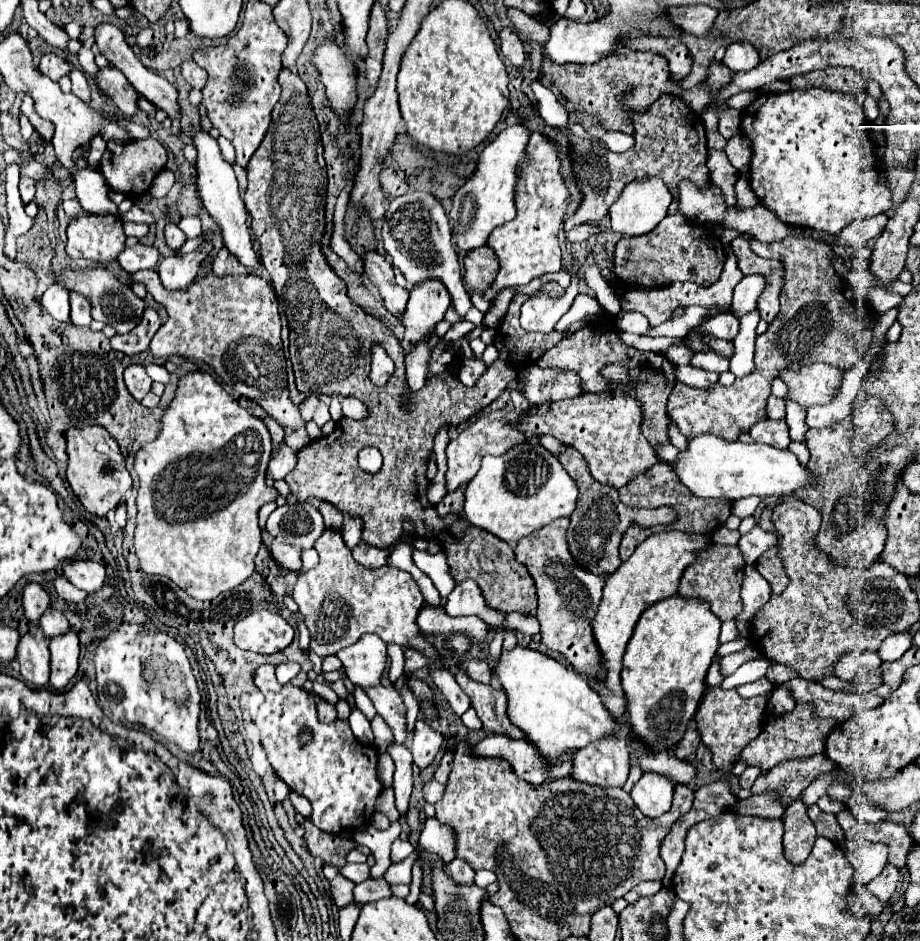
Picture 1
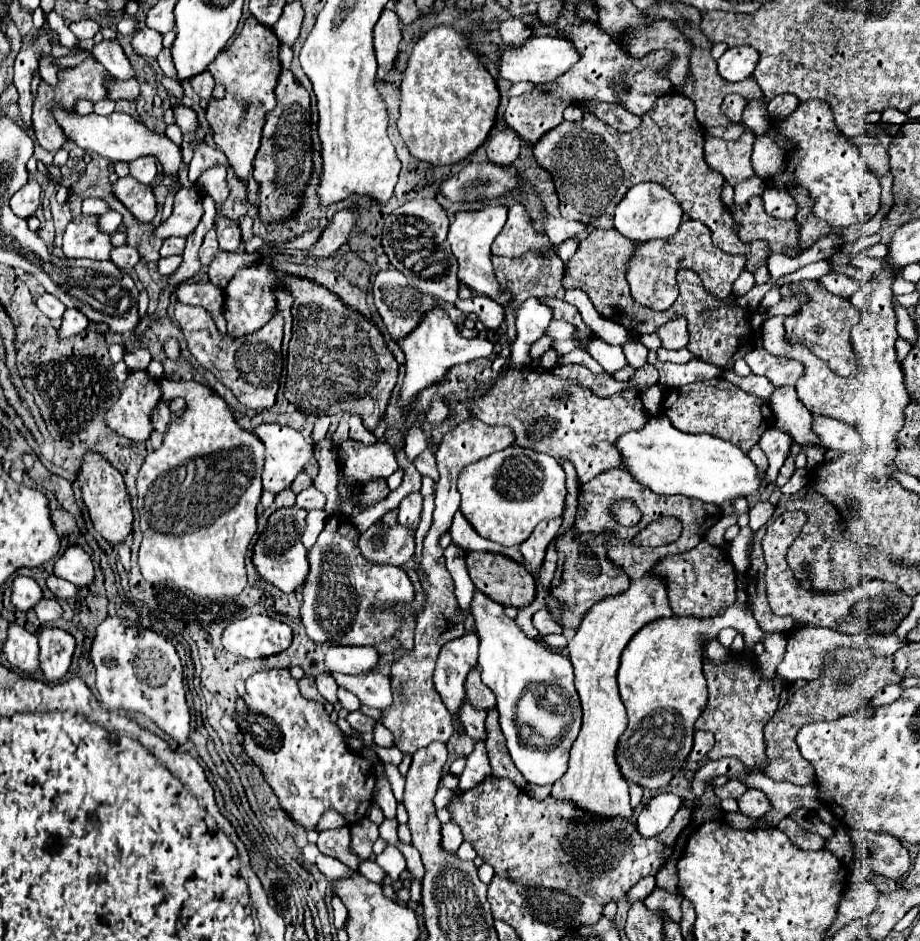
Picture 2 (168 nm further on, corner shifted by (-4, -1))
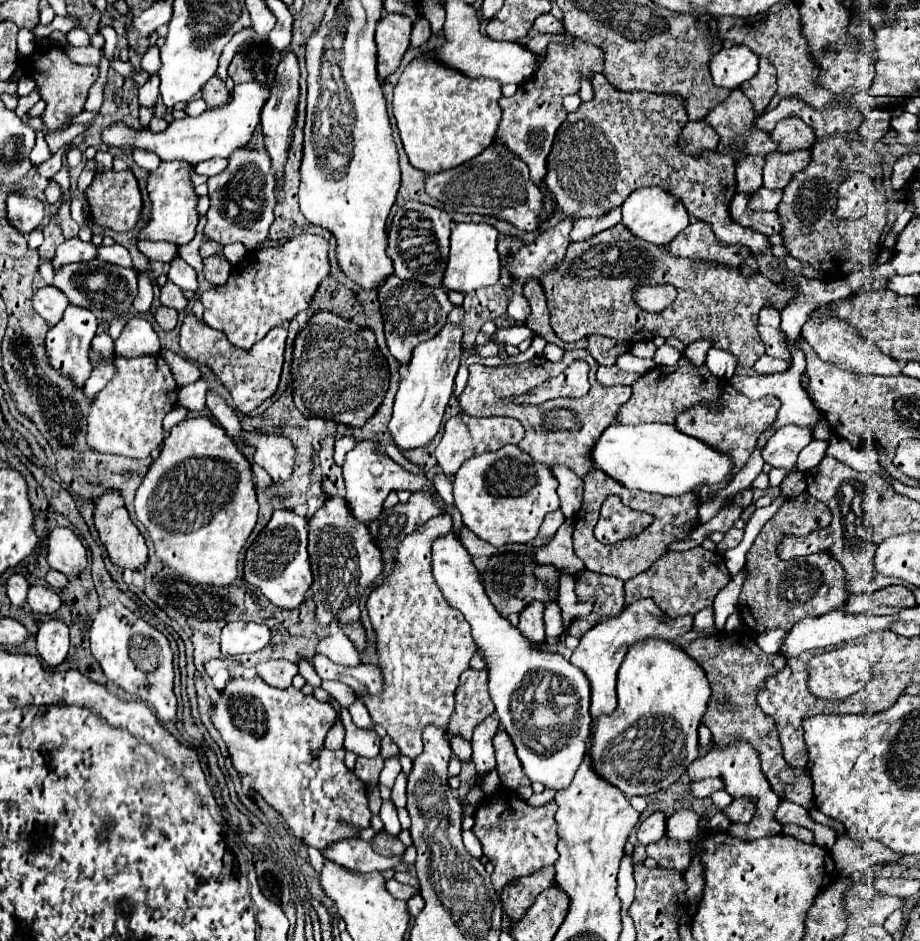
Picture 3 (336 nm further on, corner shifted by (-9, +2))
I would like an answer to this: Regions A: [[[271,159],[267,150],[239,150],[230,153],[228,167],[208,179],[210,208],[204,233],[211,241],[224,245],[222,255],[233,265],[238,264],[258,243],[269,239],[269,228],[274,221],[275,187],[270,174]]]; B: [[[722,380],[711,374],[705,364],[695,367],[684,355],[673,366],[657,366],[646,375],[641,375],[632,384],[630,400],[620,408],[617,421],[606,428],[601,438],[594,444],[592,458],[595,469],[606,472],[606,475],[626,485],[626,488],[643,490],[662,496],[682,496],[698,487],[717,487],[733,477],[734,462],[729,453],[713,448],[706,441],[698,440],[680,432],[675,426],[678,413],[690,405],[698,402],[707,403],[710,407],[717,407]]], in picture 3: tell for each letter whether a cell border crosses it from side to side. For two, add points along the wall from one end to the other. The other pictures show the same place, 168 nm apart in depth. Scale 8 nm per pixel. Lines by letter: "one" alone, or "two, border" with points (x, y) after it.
A: two, border (224, 245), (239, 240), (247, 250)
B: two, border (617, 422), (625, 424), (640, 424), (644, 422), (674, 424)

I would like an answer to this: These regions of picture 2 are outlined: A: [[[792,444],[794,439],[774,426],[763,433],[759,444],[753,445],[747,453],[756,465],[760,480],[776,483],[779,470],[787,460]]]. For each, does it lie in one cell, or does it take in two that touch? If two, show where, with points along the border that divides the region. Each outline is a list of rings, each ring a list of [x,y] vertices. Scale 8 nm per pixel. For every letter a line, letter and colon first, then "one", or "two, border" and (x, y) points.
A: two, border (759, 444), (758, 446), (768, 463), (765, 469), (765, 480)

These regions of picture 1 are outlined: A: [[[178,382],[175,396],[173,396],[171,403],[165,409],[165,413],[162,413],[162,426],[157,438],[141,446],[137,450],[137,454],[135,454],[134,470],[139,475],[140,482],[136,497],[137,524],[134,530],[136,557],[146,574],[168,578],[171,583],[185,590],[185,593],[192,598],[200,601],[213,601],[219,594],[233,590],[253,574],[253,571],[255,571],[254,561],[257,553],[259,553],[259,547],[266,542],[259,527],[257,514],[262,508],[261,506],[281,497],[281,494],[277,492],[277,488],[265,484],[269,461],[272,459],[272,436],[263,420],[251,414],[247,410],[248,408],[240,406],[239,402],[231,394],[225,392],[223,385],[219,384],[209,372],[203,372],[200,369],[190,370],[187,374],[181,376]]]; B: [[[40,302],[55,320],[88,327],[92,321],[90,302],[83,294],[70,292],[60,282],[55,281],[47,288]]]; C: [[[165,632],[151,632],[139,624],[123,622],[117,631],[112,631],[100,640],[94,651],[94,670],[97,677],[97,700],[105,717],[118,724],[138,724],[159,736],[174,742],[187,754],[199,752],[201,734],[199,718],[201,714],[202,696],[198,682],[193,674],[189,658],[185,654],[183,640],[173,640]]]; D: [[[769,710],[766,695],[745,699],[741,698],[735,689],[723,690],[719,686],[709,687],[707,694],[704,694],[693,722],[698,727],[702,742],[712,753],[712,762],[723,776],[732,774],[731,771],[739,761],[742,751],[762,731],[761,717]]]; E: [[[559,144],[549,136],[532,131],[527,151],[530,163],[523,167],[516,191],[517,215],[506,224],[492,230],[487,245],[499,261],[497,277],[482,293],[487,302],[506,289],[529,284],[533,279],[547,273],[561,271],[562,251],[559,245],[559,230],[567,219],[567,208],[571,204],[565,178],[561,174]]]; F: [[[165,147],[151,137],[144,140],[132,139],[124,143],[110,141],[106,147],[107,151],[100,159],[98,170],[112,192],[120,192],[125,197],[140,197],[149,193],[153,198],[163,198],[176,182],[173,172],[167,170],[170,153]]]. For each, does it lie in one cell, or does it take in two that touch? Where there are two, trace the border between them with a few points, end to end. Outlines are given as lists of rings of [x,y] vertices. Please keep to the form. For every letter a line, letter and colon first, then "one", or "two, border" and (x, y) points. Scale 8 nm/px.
A: one
B: two, border (71, 292), (69, 294), (70, 321)
C: one
D: one
E: one
F: two, border (166, 169), (163, 169), (152, 180), (147, 190), (148, 192)

